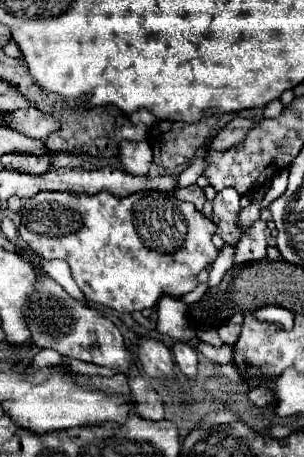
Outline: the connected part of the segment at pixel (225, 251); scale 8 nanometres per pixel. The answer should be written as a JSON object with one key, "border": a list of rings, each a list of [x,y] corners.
{"border":[[[224,245],[220,249],[218,259],[212,263],[212,271],[210,271],[210,277],[208,277],[210,287],[216,287],[222,281],[222,275],[234,265],[234,253],[236,253],[234,245]]]}

